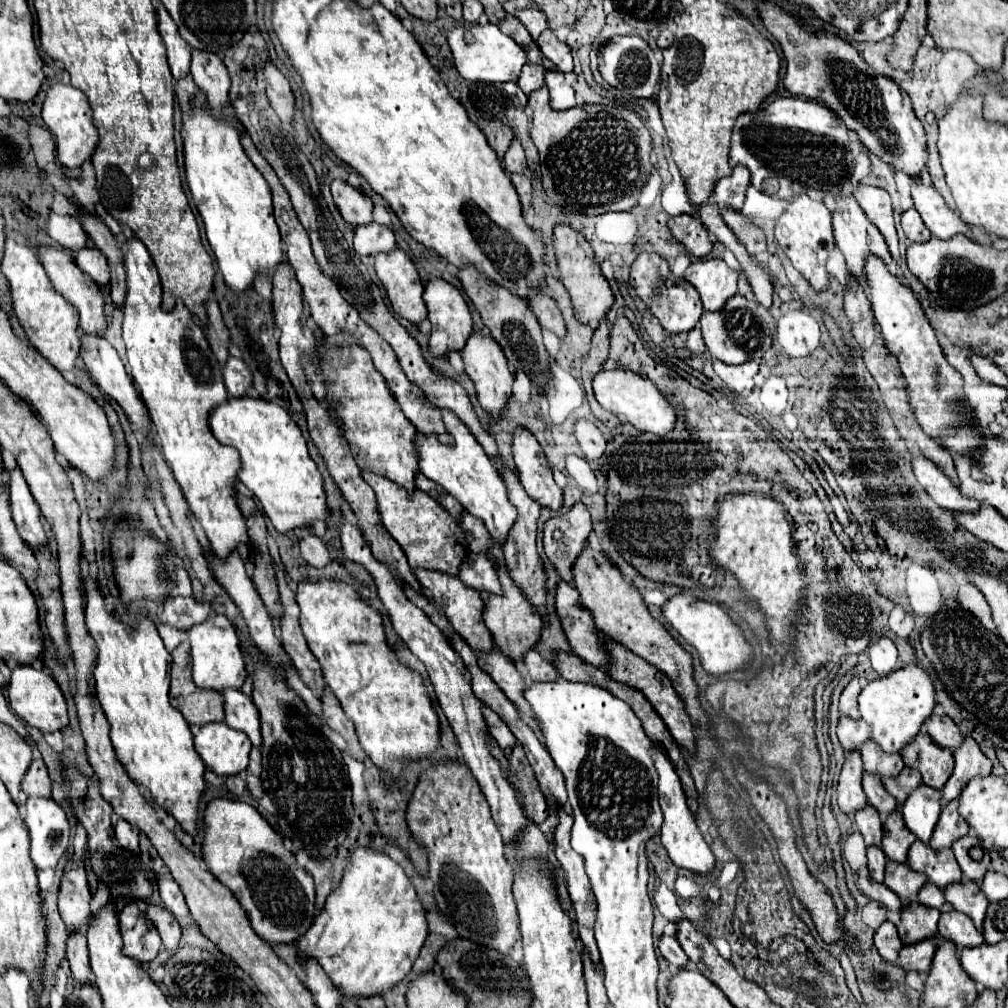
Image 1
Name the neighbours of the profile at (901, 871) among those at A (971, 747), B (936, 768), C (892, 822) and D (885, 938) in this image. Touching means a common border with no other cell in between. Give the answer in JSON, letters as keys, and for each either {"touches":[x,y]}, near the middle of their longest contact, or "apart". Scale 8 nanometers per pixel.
{"A":"apart","B":"apart","C":{"touches":[896,861]},"D":"apart"}

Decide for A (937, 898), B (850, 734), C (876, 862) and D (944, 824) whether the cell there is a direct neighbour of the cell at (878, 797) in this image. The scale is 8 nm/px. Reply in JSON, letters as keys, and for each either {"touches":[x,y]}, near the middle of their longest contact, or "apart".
{"A":"apart","B":"apart","C":"apart","D":"apart"}

